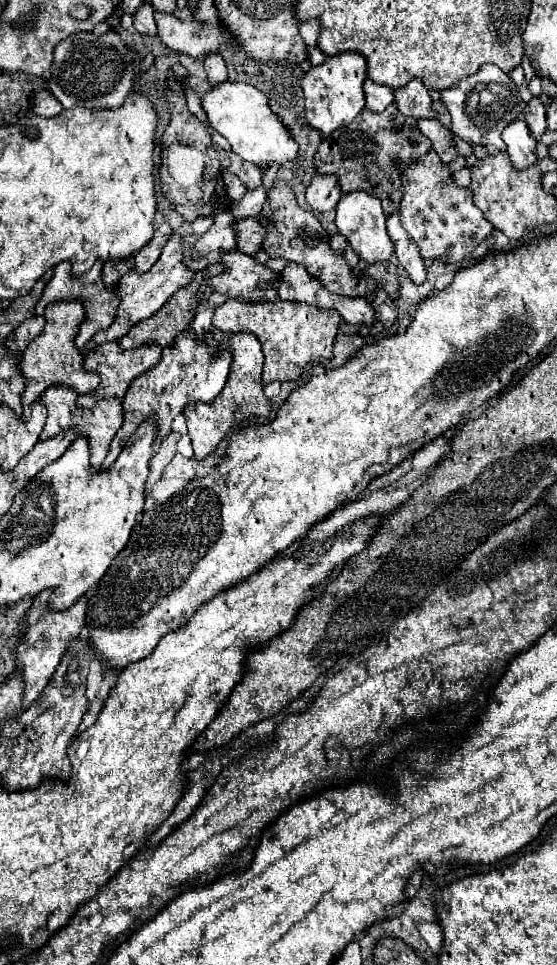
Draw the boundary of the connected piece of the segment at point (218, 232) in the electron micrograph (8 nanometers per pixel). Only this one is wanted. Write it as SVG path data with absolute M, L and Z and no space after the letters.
M222 211L214 217L214 225L196 239L194 251L196 257L206 257L214 251L234 251L236 235L234 235L234 217L230 211Z

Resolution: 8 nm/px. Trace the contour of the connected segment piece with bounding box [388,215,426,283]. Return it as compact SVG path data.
M398 215L388 217L388 235L394 241L394 257L404 267L408 277L414 283L424 283L424 279L426 279L424 259L422 259L418 247L414 247L414 241L410 239L410 235L406 235L406 229L400 225Z

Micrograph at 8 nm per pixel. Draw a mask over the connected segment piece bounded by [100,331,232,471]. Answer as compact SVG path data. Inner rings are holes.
M186 331L186 335L180 335L170 351L162 351L162 359L156 367L152 367L146 375L140 375L132 381L126 397L122 399L124 407L124 423L120 431L114 435L110 451L102 463L102 471L106 471L120 455L120 451L126 447L128 439L134 435L136 427L142 423L142 419L154 419L156 423L156 439L154 449L160 447L162 439L172 431L170 425L176 415L182 413L182 409L188 403L196 401L214 401L220 391L226 385L228 371L230 371L230 351L220 351L218 343L212 339L206 339L206 343L194 343L194 335Z

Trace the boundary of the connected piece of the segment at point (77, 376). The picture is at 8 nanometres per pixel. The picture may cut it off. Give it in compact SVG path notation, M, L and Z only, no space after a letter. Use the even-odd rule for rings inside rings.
M52 303L50 307L46 307L44 317L46 317L44 331L28 345L28 349L24 351L18 363L22 375L26 377L26 389L22 393L22 407L24 407L22 419L30 417L32 403L40 399L40 395L52 385L66 385L74 389L78 395L84 395L84 393L92 393L100 383L98 375L90 375L88 371L84 371L82 353L74 347L74 335L78 333L78 323L82 321L82 305Z

